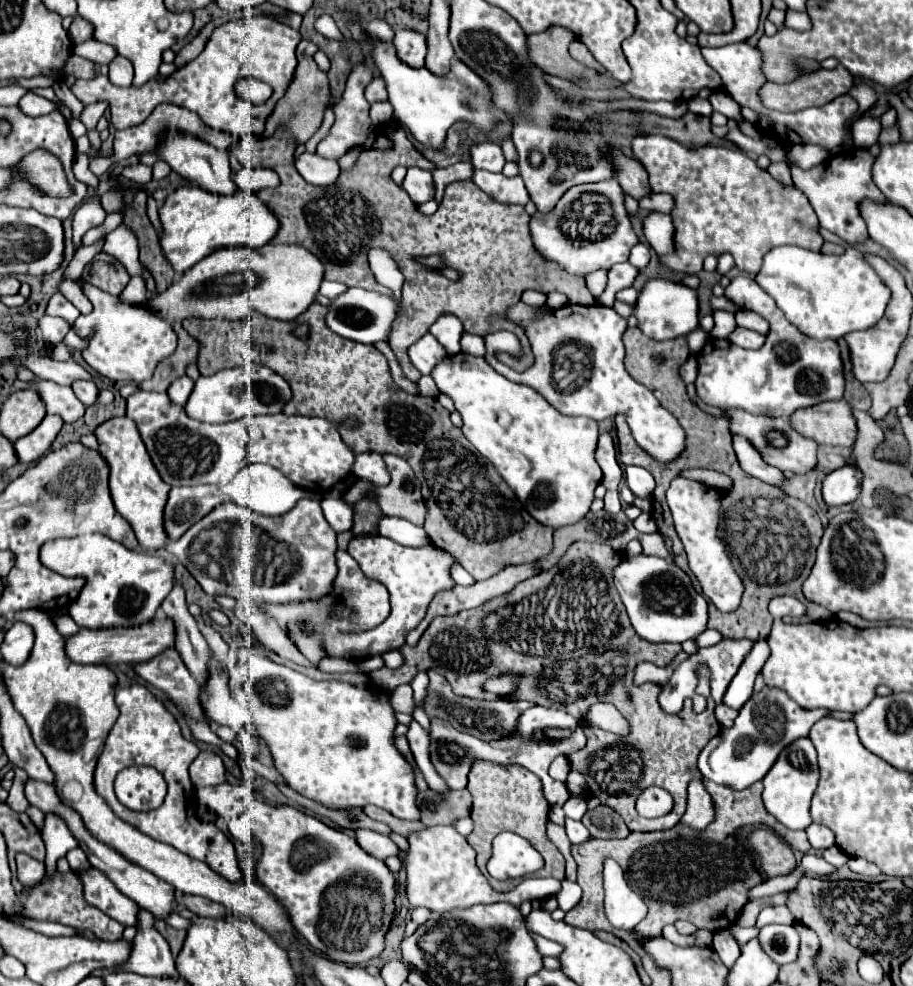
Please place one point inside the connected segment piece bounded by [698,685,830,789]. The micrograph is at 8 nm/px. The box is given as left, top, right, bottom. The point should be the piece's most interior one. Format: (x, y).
(739, 756)

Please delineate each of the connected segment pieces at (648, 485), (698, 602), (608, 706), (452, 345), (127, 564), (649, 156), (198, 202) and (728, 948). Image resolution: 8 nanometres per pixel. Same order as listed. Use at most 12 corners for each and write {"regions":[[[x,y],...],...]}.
{"regions":[[[626,467],[624,477],[636,497],[650,499],[654,477],[644,467]],[[626,557],[614,583],[650,643],[706,631],[708,603],[670,559]],[[612,703],[590,707],[586,721],[628,735],[630,725]],[[442,313],[430,333],[448,355],[460,353],[462,323],[452,313]],[[106,535],[48,541],[42,563],[86,577],[70,617],[142,625],[174,587],[174,561]],[[636,137],[670,193],[676,253],[732,253],[756,275],[778,245],[820,251],[818,219],[746,153]],[[170,193],[160,245],[178,275],[280,227],[256,193]],[[728,929],[714,933],[712,947],[726,967],[740,957]]]}

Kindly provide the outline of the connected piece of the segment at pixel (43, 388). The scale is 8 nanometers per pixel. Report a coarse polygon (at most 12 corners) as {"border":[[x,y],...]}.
{"border":[[38,381],[48,413],[66,423],[78,421],[86,407],[72,387]]}

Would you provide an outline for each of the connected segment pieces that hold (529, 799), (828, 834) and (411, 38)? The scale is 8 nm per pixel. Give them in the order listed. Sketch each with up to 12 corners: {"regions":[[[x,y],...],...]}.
{"regions":[[[476,759],[468,775],[474,831],[488,875],[492,839],[512,831],[544,857],[538,877],[564,879],[546,835],[550,803],[520,765]],[[812,823],[808,839],[814,849],[834,845],[834,833],[820,823]],[[396,31],[398,59],[424,67],[426,37],[418,31]]]}

